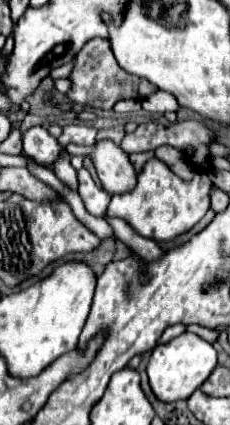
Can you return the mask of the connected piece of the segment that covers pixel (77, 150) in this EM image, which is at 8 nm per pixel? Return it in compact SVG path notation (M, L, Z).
M102 140L94 144L94 148L82 148L78 144L68 144L68 152L72 156L90 156L94 160L98 178L102 188L110 194L126 194L136 186L136 170L130 164L126 152L110 140Z

